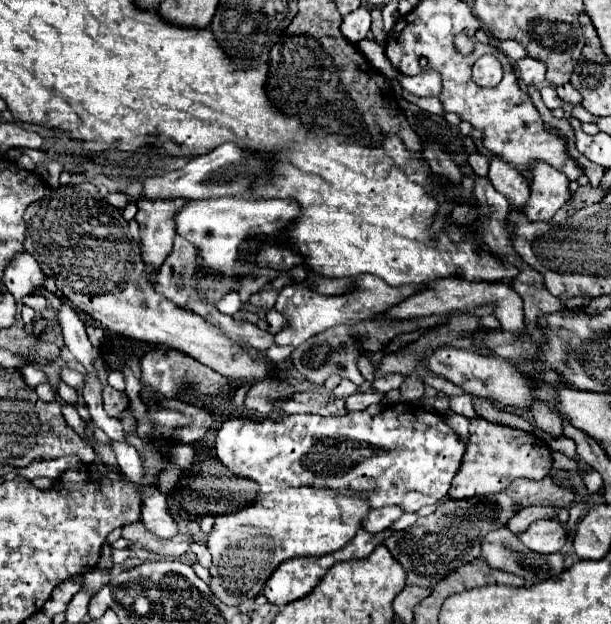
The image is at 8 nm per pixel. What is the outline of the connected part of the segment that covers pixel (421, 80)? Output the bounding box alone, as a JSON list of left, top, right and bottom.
[397,68,441,98]

